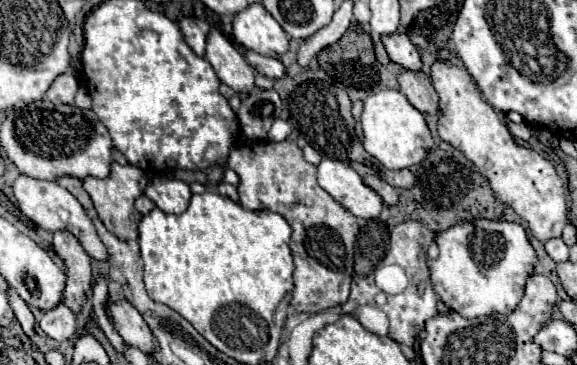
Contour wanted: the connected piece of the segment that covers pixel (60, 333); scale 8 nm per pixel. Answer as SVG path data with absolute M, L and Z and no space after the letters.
M58 304L56 308L44 312L40 320L40 328L50 338L58 342L66 342L76 332L76 314L66 304Z

